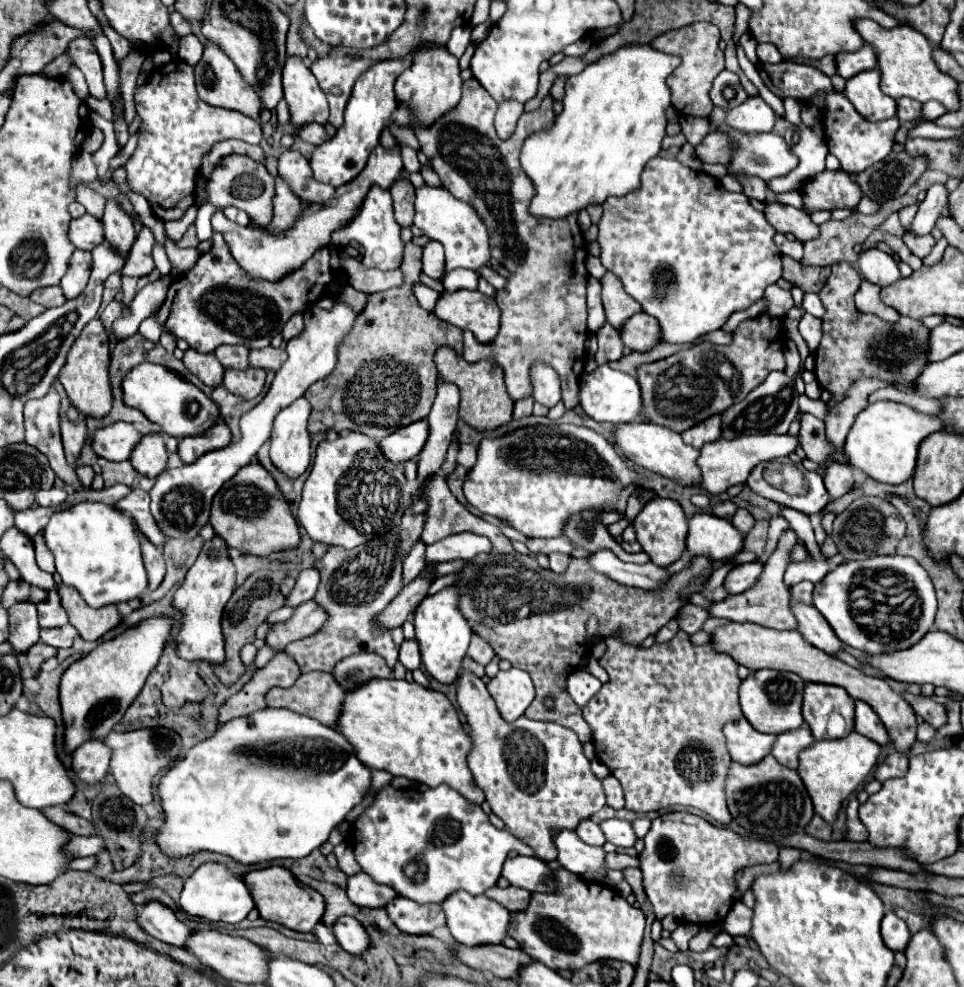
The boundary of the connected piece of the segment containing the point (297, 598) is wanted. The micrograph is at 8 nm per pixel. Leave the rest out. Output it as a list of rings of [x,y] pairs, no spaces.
[[[308,568],[308,570],[300,572],[298,578],[296,578],[294,590],[286,598],[288,606],[298,606],[306,600],[312,600],[318,586],[320,586],[320,572],[316,572],[316,568]]]

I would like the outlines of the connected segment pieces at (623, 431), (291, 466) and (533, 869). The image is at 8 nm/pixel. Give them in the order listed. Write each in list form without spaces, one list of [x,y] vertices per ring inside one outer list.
[[[628,422],[628,424],[614,426],[612,434],[614,434],[614,442],[622,450],[622,454],[628,460],[632,460],[636,466],[642,466],[664,478],[676,480],[682,486],[692,486],[700,480],[700,470],[696,466],[698,450],[684,444],[678,432],[672,432],[672,430],[652,424],[652,422]]]
[[[302,396],[288,408],[282,408],[274,420],[270,458],[288,478],[298,478],[310,466],[310,410],[312,406]]]
[[[530,856],[506,858],[502,876],[512,886],[526,888],[528,892],[552,892],[554,890],[552,870],[538,858],[530,858]]]

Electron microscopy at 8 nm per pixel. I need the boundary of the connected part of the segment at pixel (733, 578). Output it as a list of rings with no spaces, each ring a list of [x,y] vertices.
[[[760,562],[738,564],[738,566],[734,566],[728,572],[728,576],[724,580],[724,590],[728,594],[740,594],[740,592],[748,590],[756,582],[756,578],[760,576],[760,572],[762,572],[762,564]]]

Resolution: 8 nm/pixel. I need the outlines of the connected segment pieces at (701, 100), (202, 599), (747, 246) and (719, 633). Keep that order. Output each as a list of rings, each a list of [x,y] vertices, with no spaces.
[[[696,22],[688,24],[684,28],[664,32],[664,36],[658,36],[652,40],[652,46],[662,52],[678,54],[682,58],[682,64],[672,72],[668,78],[668,86],[672,92],[672,106],[680,114],[692,114],[692,116],[708,116],[714,108],[708,92],[714,76],[724,70],[724,52],[718,48],[720,42],[720,30],[710,22]]]
[[[220,536],[206,540],[200,556],[186,572],[184,582],[174,592],[174,606],[182,610],[184,624],[176,638],[178,654],[186,660],[206,660],[206,662],[222,662],[224,660],[224,638],[220,632],[220,618],[226,602],[230,600],[236,586],[236,570],[228,556],[228,546]]]
[[[656,156],[652,158],[644,172],[642,172],[642,186],[636,192],[628,192],[628,196],[620,196],[620,198],[612,198],[604,202],[604,214],[602,220],[598,224],[600,234],[598,234],[598,244],[602,248],[600,260],[606,266],[606,270],[610,270],[612,274],[616,274],[626,292],[638,300],[642,304],[642,310],[650,316],[654,316],[660,326],[662,326],[662,340],[664,342],[672,342],[672,344],[684,344],[684,342],[694,342],[698,336],[706,334],[706,332],[714,332],[718,328],[722,328],[726,324],[726,320],[730,318],[732,312],[738,310],[746,310],[752,302],[756,302],[758,298],[764,296],[766,286],[774,284],[780,276],[782,276],[782,264],[780,264],[780,250],[774,244],[774,234],[776,230],[764,220],[764,214],[754,210],[748,202],[748,198],[744,194],[736,194],[736,192],[728,192],[720,180],[708,176],[706,172],[696,172],[688,166],[682,166],[676,158],[666,158],[666,156]]]
[[[730,622],[728,626],[718,628],[714,632],[712,640],[714,640],[714,648],[718,652],[730,654],[738,664],[744,664],[750,670],[760,670],[760,668],[788,670],[788,672],[796,672],[806,682],[822,682],[822,684],[842,686],[854,700],[862,700],[878,712],[882,724],[886,726],[886,730],[890,734],[890,740],[896,748],[896,752],[908,754],[912,744],[916,742],[916,728],[918,728],[916,714],[912,712],[912,706],[900,694],[896,694],[882,678],[866,676],[864,672],[848,666],[846,662],[838,660],[836,656],[820,652],[820,648],[812,648],[812,644],[808,644],[800,636],[798,630],[774,630],[774,628],[756,626],[756,624]]]

